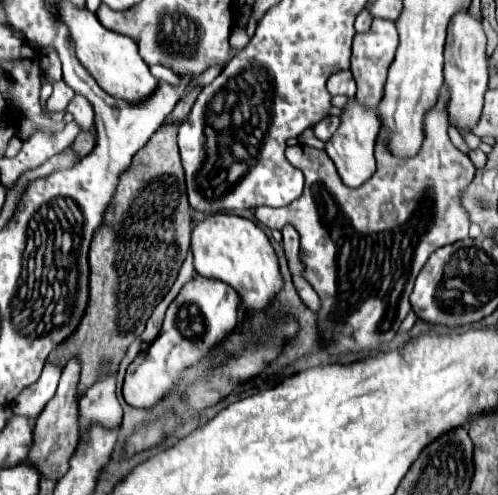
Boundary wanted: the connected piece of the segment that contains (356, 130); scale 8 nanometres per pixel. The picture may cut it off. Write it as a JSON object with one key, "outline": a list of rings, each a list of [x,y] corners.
{"outline":[[[354,98],[348,100],[348,104],[342,108],[340,126],[334,132],[334,136],[326,142],[324,150],[332,158],[332,162],[336,164],[338,174],[346,186],[356,188],[356,186],[364,184],[364,180],[368,180],[368,176],[372,176],[372,172],[376,170],[374,144],[376,144],[378,128],[380,128],[380,122],[378,122],[378,116],[372,108],[358,104]]]}

